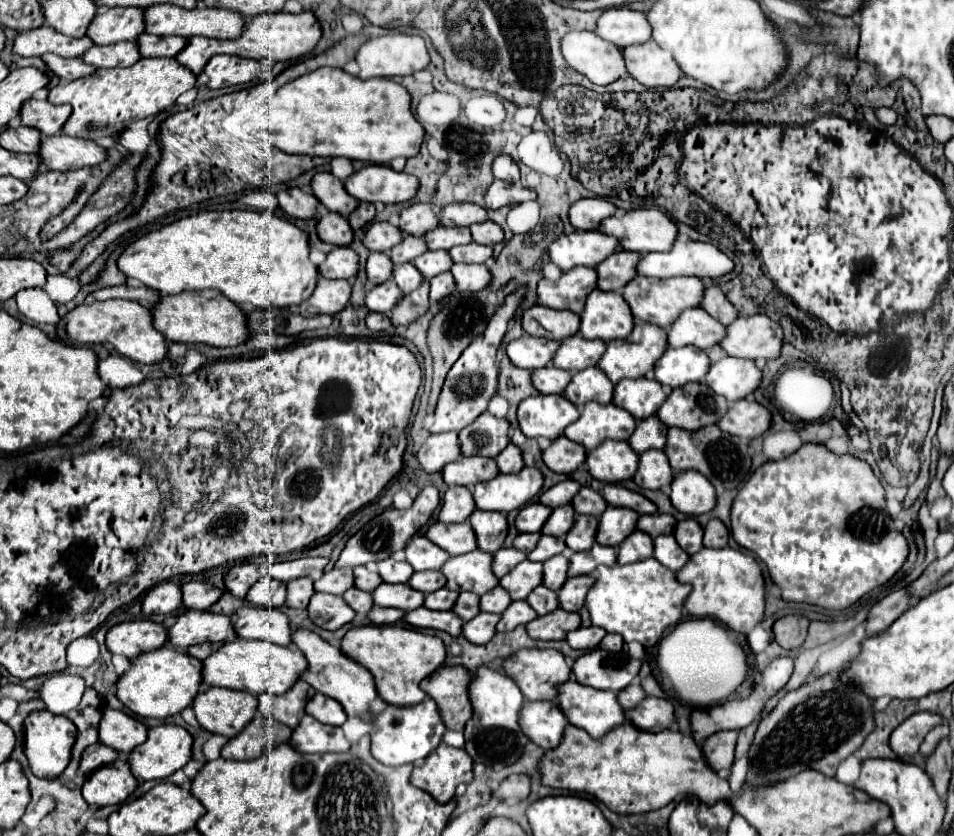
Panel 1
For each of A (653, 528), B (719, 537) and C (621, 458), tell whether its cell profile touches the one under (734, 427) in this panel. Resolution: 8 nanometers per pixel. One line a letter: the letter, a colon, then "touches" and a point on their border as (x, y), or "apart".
A: apart
B: apart
C: apart

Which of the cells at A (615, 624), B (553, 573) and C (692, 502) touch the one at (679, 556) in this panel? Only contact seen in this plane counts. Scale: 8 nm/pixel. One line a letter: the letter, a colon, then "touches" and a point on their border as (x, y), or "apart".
A: touches (663, 564)
B: apart
C: apart

